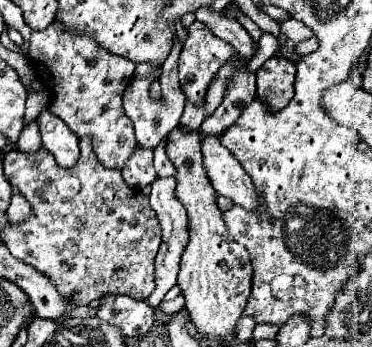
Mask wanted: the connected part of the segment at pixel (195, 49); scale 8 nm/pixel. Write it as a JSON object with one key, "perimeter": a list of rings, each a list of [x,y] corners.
{"perimeter":[[[195,21],[193,25],[189,25],[187,27],[187,41],[185,41],[183,51],[179,55],[179,79],[181,79],[181,87],[187,95],[187,101],[193,105],[203,105],[207,89],[215,81],[219,69],[229,61],[233,61],[233,63],[237,61],[237,51],[233,49],[233,45],[215,37],[211,33],[211,29],[201,21]]]}

